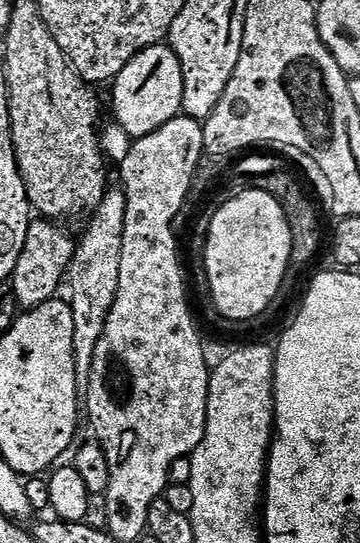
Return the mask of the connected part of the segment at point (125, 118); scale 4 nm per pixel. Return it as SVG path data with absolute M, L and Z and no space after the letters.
M168 44L152 46L139 51L126 64L123 72L119 72L119 76L113 79L111 89L113 89L113 114L117 117L122 132L130 134L130 139L136 140L155 132L159 128L163 128L163 124L167 124L172 118L178 117L182 113L183 68L179 64L172 46Z

